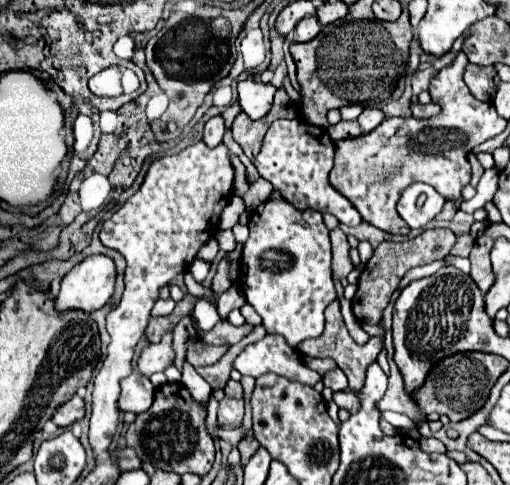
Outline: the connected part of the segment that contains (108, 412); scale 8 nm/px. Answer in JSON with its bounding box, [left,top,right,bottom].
[89,142,233,460]

